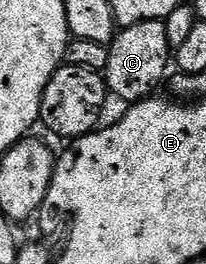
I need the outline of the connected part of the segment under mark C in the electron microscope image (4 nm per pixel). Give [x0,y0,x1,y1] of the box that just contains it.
[103,20,170,104]

